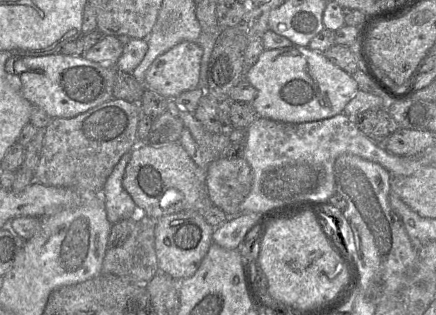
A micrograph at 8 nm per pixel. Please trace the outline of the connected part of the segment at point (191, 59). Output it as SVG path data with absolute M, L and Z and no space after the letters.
M183 41L159 55L144 76L145 88L150 88L164 97L174 100L181 93L199 87L203 50L197 42Z

